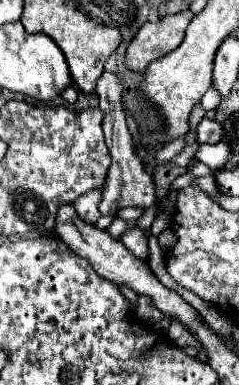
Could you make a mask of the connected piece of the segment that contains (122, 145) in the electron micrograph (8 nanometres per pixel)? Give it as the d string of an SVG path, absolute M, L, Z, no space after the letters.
M103 73L97 79L95 93L99 95L99 109L105 111L103 133L105 133L105 143L109 147L109 151L111 151L111 167L107 171L107 183L105 183L105 189L103 189L103 199L99 203L101 215L113 215L113 207L115 209L121 209L121 207L147 209L147 207L157 203L153 179L145 171L143 161L135 155L133 139L131 139L131 133L127 129L127 121L125 121L125 109L121 105L121 91L123 91L121 79L115 73Z

